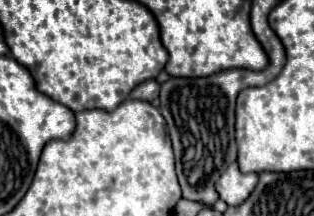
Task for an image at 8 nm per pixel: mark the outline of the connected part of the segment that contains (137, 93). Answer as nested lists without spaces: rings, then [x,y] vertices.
[[[145,81],[139,83],[139,87],[135,87],[129,95],[131,99],[143,99],[143,101],[153,101],[155,97],[159,97],[159,83],[157,81]]]

